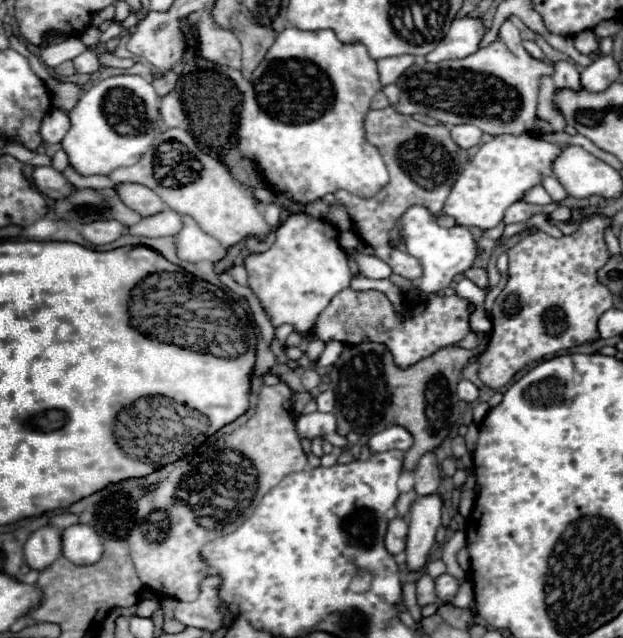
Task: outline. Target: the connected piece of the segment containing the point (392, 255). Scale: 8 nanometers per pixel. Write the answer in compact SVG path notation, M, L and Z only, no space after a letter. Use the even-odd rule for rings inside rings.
M391 106L383 108L383 110L369 110L367 116L365 116L365 138L369 144L373 144L377 150L381 150L381 156L385 160L385 166L389 170L389 184L385 184L375 196L371 198L359 198L355 194L349 194L349 192L337 192L337 198L345 204L353 224L355 224L355 230L359 232L359 238L365 242L365 244L371 244L375 248L375 256L381 258L383 262L387 262L391 266L391 270L399 276L405 276L409 280L417 280L421 278L421 266L419 266L419 260L413 258L411 254L407 252L401 252L401 250L391 250L387 240L389 240L389 230L395 226L395 222L405 214L405 210L413 204L421 204L425 208L429 208L431 216L437 218L437 222L441 226L453 226L455 220L447 214L441 214L441 208L457 180L457 176L461 174L461 168L465 166L467 162L467 152L463 148L457 148L457 144L453 144L451 136L449 136L449 128L445 124L437 124L437 126L427 126L427 124L421 124L421 122L415 122L413 118L407 118L407 116L401 116L397 114Z

